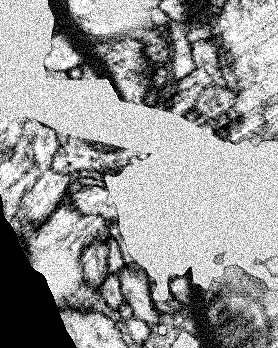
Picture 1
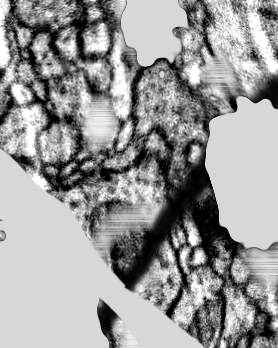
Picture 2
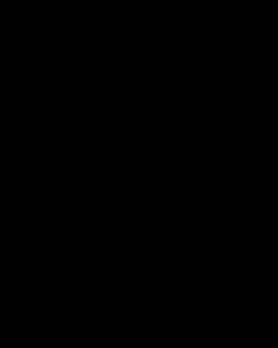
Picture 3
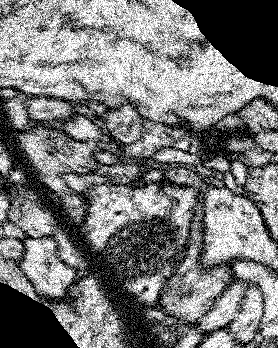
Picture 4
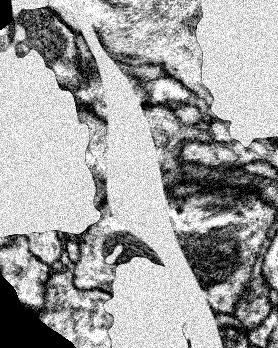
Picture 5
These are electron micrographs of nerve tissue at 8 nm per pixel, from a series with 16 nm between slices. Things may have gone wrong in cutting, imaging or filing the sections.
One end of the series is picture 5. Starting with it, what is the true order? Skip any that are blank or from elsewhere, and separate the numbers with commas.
5, 1, 2, 4

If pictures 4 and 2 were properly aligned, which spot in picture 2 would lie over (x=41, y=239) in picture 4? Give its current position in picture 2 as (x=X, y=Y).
(x=47, y=113)

